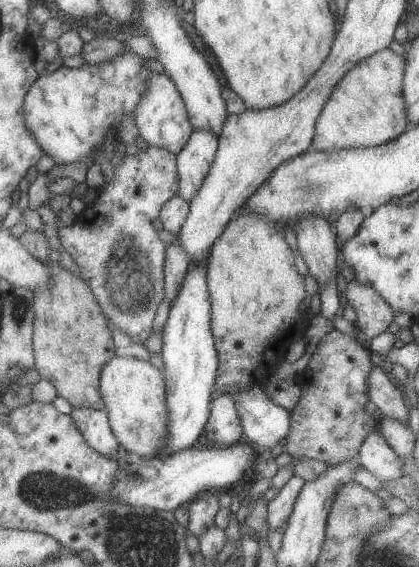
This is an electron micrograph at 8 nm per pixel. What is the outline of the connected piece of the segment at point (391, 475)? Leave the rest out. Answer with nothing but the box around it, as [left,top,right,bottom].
[357,430,401,480]

